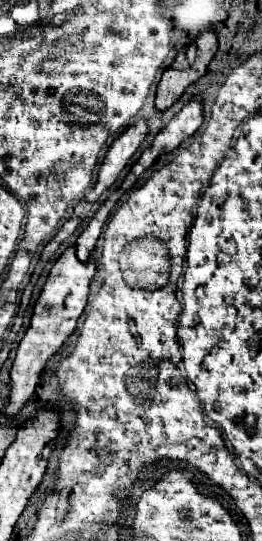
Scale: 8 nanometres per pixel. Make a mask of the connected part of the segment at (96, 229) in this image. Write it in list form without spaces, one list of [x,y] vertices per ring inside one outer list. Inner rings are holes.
[[[105,201],[105,203],[101,205],[101,209],[95,213],[95,217],[89,221],[89,225],[85,227],[85,231],[81,233],[81,237],[77,239],[77,257],[79,257],[79,259],[83,259],[83,261],[89,259],[89,255],[91,255],[91,251],[93,251],[97,239],[99,239],[101,227],[103,227],[103,223],[105,223],[111,207],[113,207],[113,203],[115,203],[115,201]]]

